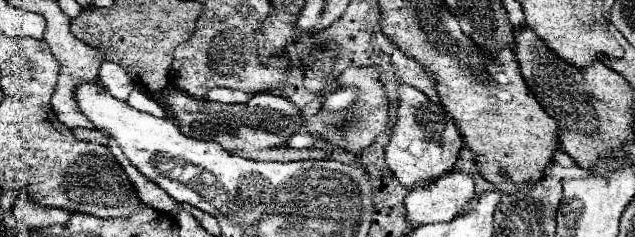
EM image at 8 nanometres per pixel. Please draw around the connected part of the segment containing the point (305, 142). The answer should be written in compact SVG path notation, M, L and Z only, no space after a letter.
M292 135L290 141L284 143L284 147L292 147L292 149L302 149L302 147L312 147L320 143L318 137L310 137L310 135Z

